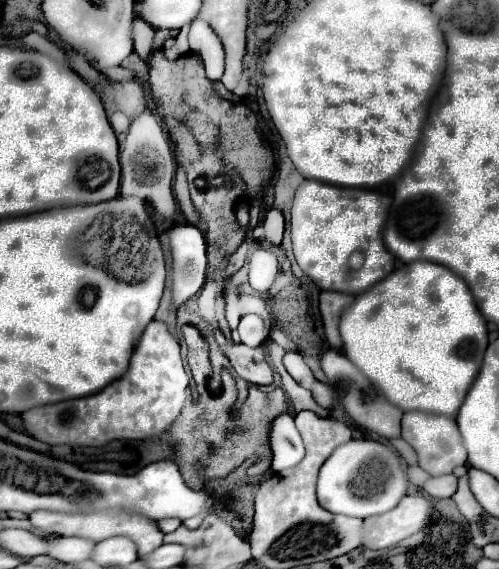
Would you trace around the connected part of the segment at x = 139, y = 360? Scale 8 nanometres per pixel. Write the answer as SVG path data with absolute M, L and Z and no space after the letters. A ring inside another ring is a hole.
M153 320L131 356L125 378L113 382L101 392L85 398L37 406L21 414L25 434L49 446L87 446L101 448L113 440L147 440L169 430L179 416L189 378L185 374L179 342L169 334L163 322Z

